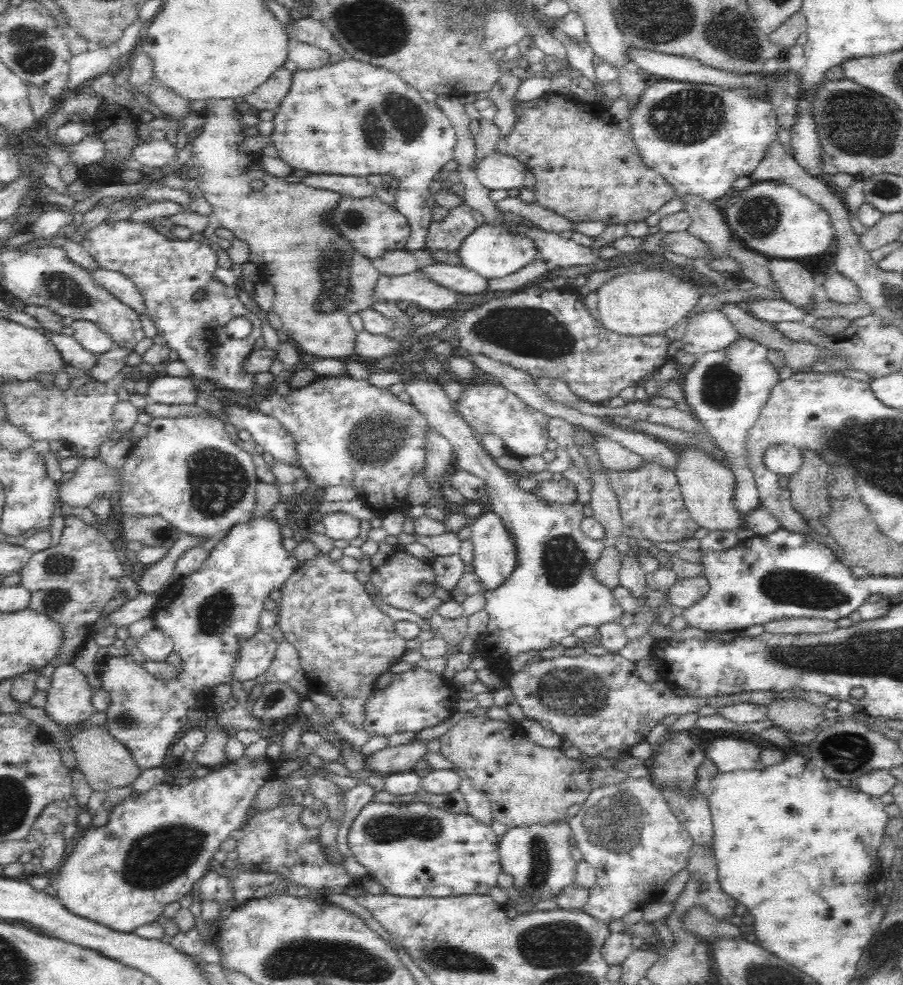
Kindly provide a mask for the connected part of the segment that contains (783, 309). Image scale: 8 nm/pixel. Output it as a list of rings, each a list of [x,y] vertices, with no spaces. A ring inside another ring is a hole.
[[[782,298],[744,301],[748,302],[750,314],[760,320],[772,323],[808,321],[808,314]]]

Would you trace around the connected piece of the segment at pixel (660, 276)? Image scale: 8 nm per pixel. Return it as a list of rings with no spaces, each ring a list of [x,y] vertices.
[[[666,270],[626,272],[605,282],[597,290],[600,324],[612,332],[628,336],[663,334],[692,312],[700,298],[694,285]]]

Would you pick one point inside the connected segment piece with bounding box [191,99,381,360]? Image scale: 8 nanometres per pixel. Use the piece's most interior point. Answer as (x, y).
(319, 280)

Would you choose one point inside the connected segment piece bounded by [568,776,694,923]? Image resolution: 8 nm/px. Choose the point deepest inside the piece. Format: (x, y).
(624, 882)

